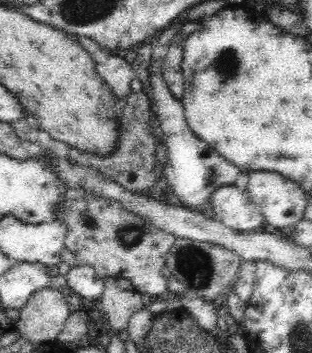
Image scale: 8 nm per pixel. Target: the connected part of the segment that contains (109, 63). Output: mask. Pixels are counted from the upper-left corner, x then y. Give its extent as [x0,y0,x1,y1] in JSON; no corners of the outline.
[95,54,136,101]

